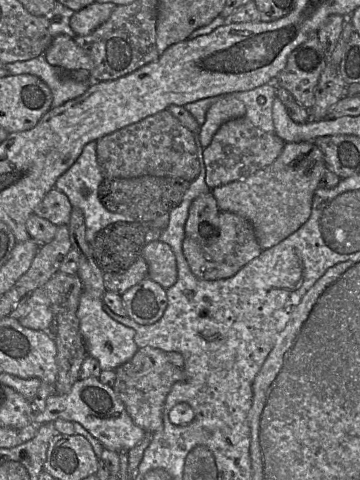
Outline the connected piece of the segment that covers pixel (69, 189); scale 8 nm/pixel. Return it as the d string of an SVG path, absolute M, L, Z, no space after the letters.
M96 141L87 143L77 160L67 171L58 177L54 186L68 197L72 207L77 207L83 212L88 244L93 241L94 236L100 230L111 223L140 223L135 222L135 218L130 215L114 213L108 210L99 199L98 189L104 177L97 162L96 148Z

